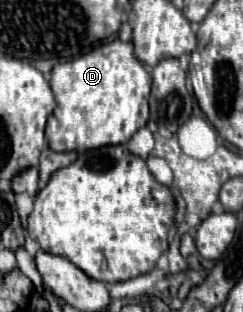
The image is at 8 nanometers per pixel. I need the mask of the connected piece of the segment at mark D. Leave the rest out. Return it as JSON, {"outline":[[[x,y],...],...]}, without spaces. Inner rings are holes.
{"outline":[[[120,39],[104,43],[70,63],[56,65],[52,69],[50,87],[58,105],[45,128],[50,149],[88,151],[126,143],[149,119],[151,85],[152,77],[134,57],[132,43]]]}

